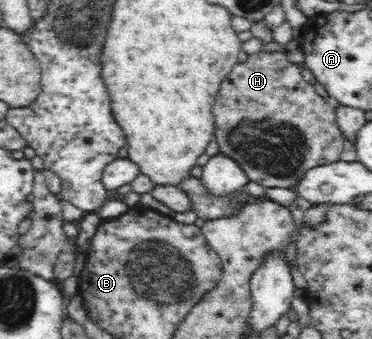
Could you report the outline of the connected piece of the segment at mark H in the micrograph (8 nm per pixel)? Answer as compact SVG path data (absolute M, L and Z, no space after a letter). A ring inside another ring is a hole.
M258 52L248 55L244 63L237 63L235 72L228 74L213 100L216 131L213 139L220 145L220 153L234 158L248 174L264 188L292 190L304 173L313 167L338 161L344 149L344 137L339 130L335 111L326 100L318 97L314 89L302 81L300 68L289 63L283 52Z

